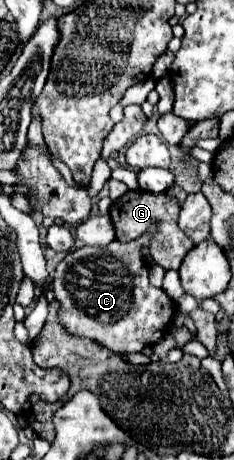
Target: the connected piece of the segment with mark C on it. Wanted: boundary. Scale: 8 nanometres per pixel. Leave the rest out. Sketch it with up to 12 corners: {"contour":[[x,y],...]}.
{"contour":[[149,238],[83,246],[53,294],[69,334],[115,354],[169,332],[175,302],[149,284]]}

